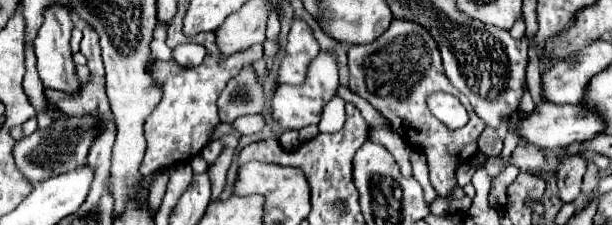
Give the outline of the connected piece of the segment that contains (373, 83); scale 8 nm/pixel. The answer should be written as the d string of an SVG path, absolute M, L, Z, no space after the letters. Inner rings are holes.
M393 20L391 26L375 42L363 46L349 46L349 72L351 92L359 94L375 110L379 110L391 126L399 128L401 124L407 128L409 134L415 136L405 138L405 142L413 148L423 150L429 164L429 180L437 196L449 198L451 192L457 188L455 170L459 164L469 162L477 154L477 148L467 146L477 144L477 138L485 128L485 122L469 106L469 100L447 80L439 50L431 34L425 28L415 26L413 22ZM433 92L449 92L457 96L469 110L469 122L459 130L449 130L445 124L441 124L427 108L427 96Z

